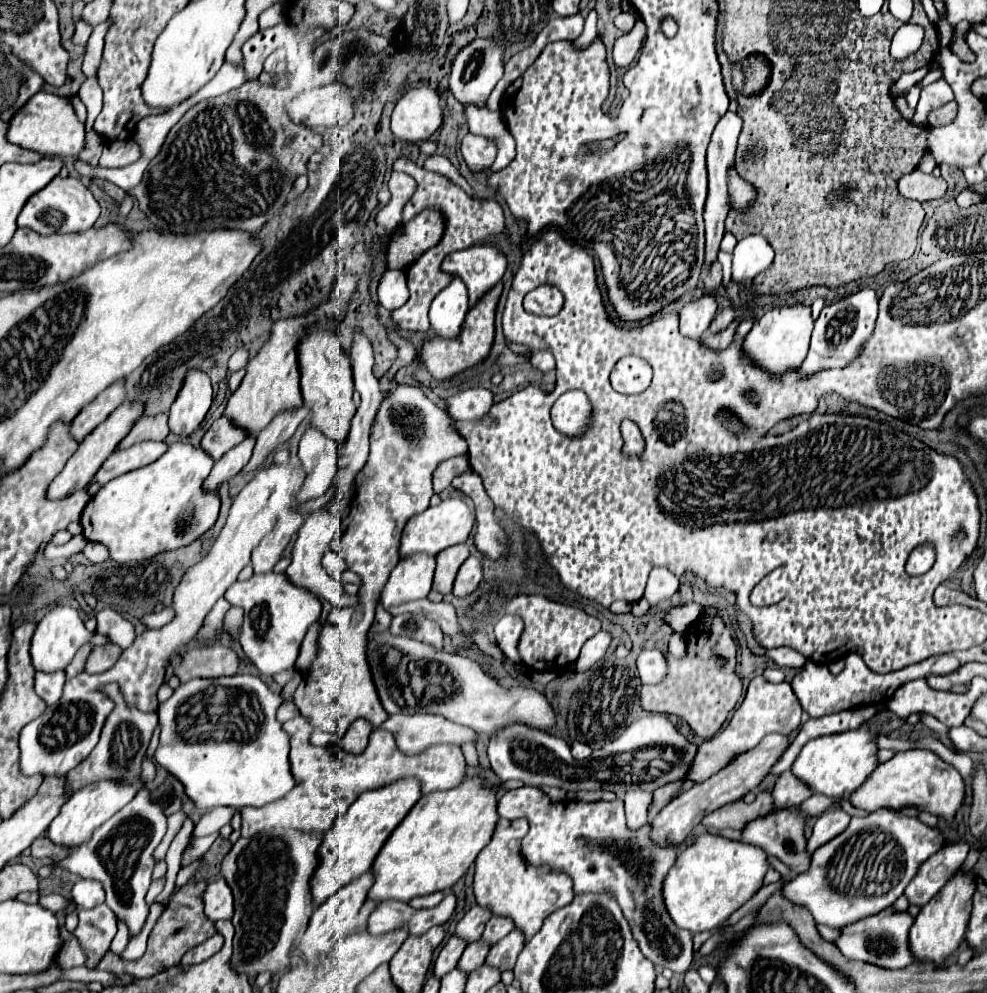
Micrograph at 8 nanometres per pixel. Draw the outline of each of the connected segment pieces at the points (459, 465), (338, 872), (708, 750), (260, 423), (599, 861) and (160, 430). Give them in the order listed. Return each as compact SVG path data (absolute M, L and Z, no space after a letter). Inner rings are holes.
M465 454L441 462L441 464L437 466L437 470L435 470L435 476L433 476L435 494L439 494L441 490L445 490L445 488L451 484L451 480L453 480L455 476L461 476L463 472L467 472L467 468L469 468L469 460L467 460Z
M397 780L385 788L365 792L365 796L359 796L349 806L349 812L345 816L335 820L333 828L323 836L323 842L319 846L319 864L311 876L313 906L321 906L339 888L347 886L371 868L389 834L399 826L399 822L407 816L419 798L421 788L417 780Z
M755 676L747 688L745 700L741 702L739 710L733 712L733 718L729 720L727 728L719 730L711 740L705 740L701 744L687 778L695 780L695 782L703 782L709 776L713 776L715 772L719 772L723 766L727 766L741 752L755 748L767 734L785 736L785 734L791 734L793 730L797 730L799 724L801 724L801 706L799 706L797 696L793 694L789 682L771 684L763 676Z
M343 274L339 278L339 282L337 282L337 292L329 298L327 304L323 304L315 312L309 312L307 316L285 318L285 320L279 320L277 324L273 324L269 342L261 348L261 352L253 360L249 360L247 374L245 374L241 386L227 400L225 416L229 416L229 420L233 420L237 424L237 428L245 428L245 432L249 432L251 438L257 438L257 434L277 414L287 412L287 410L297 410L297 408L303 406L303 402L301 402L301 388L299 388L297 350L295 350L295 346L297 346L297 342L301 338L301 330L305 326L313 324L321 316L337 316L339 320L343 320L349 296L355 290L355 282L357 282L355 274Z
M521 786L515 790L509 790L501 796L499 800L499 816L507 816L509 820L525 816L529 820L529 832L521 842L523 856L527 858L529 864L535 868L547 866L551 872L563 872L573 880L573 892L575 894L585 894L585 892L595 892L595 894L611 894L619 908L623 910L623 916L627 918L633 938L637 940L641 952L645 958L649 958L653 964L669 968L677 974L683 974L693 958L693 942L691 942L691 932L685 932L677 928L665 912L665 902L661 900L661 884L665 880L665 872L673 866L673 860L677 858L677 848L657 848L653 840L649 840L649 824L631 830L625 822L625 812L623 812L623 800L617 798L613 802L551 802L549 796L539 792L539 788L533 786Z
M157 414L157 416L143 416L133 424L125 440L121 440L121 446L117 450L131 448L137 442L145 440L165 440L169 436L169 424L167 424L167 414Z

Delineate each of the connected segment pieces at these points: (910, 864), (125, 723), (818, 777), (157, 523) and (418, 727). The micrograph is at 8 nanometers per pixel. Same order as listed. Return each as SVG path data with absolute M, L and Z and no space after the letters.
M877 810L865 818L851 818L847 830L819 846L811 854L809 868L787 882L781 892L789 902L805 906L817 924L845 928L891 906L915 876L917 866L943 844L937 828L891 810Z
M107 684L105 694L115 700L115 710L109 714L105 728L101 732L101 740L95 750L77 766L69 776L65 776L65 790L69 794L79 792L81 788L97 782L97 780L119 780L119 782L133 782L141 776L141 762L147 752L149 740L157 726L157 712L137 712L137 708L127 708L125 700L119 694L117 684Z
M857 728L809 740L793 762L791 772L801 782L805 782L813 790L813 794L825 794L827 798L851 796L877 768L877 746L874 741L876 735L875 728Z
M189 442L171 444L153 464L127 472L101 486L83 510L83 536L105 544L111 558L119 564L145 560L159 552L191 544L215 524L219 514L217 494L201 488L213 464L211 456Z
M391 714L381 728L389 730L401 752L421 754L433 744L465 744L477 742L477 732L461 724L453 724L437 714Z

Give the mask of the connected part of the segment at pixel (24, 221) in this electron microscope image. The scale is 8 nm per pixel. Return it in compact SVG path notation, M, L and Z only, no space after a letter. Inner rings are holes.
M55 176L41 192L33 194L27 200L25 208L19 214L17 224L27 226L43 236L51 236L51 234L59 234L59 232L83 232L95 224L95 220L99 218L99 212L101 212L101 208L97 204L95 196L79 178Z

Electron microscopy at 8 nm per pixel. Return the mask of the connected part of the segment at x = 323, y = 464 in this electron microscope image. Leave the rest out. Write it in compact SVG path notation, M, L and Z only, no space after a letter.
M313 424L307 426L297 454L307 472L307 480L293 504L299 504L303 500L321 496L326 492L333 484L337 472L337 458L339 458L337 442L329 440L319 428L313 428Z

